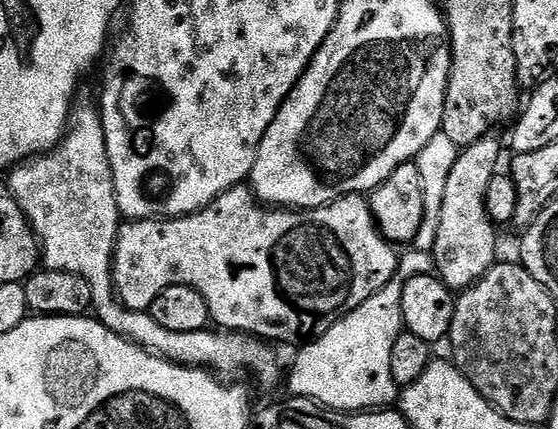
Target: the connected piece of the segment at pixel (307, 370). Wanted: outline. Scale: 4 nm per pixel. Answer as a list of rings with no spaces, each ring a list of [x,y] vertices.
[[[406,249],[406,254],[400,255],[395,276],[375,296],[363,300],[359,308],[355,308],[347,316],[343,316],[323,336],[313,342],[307,342],[296,351],[297,359],[293,367],[288,367],[287,382],[289,378],[289,394],[294,398],[307,398],[324,406],[327,410],[338,412],[372,412],[378,408],[389,408],[398,401],[399,388],[391,376],[391,348],[395,348],[395,340],[403,332],[403,284],[411,280],[411,276],[432,274],[435,267],[433,255],[428,250]]]

